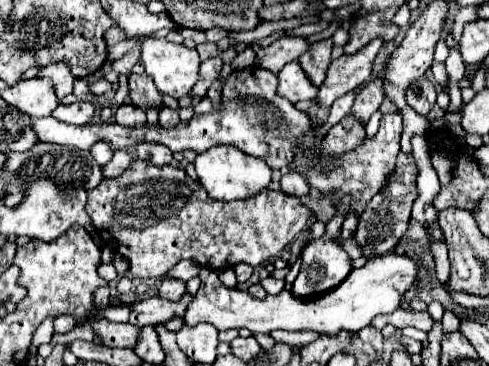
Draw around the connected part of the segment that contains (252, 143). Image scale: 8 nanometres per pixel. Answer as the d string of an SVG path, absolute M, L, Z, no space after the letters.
M252 65L242 71L232 71L232 75L224 81L220 99L224 109L212 109L204 115L194 115L190 121L180 121L172 129L148 123L142 127L122 127L116 123L74 127L54 117L32 119L32 127L40 141L72 145L76 149L90 149L90 145L96 141L108 141L114 149L132 149L138 141L150 141L162 143L172 151L190 149L194 153L204 153L214 145L234 145L246 155L262 159L272 171L286 171L294 157L298 157L298 137L312 129L312 119L308 113L298 111L288 99L282 99L276 89L278 77L268 69Z

